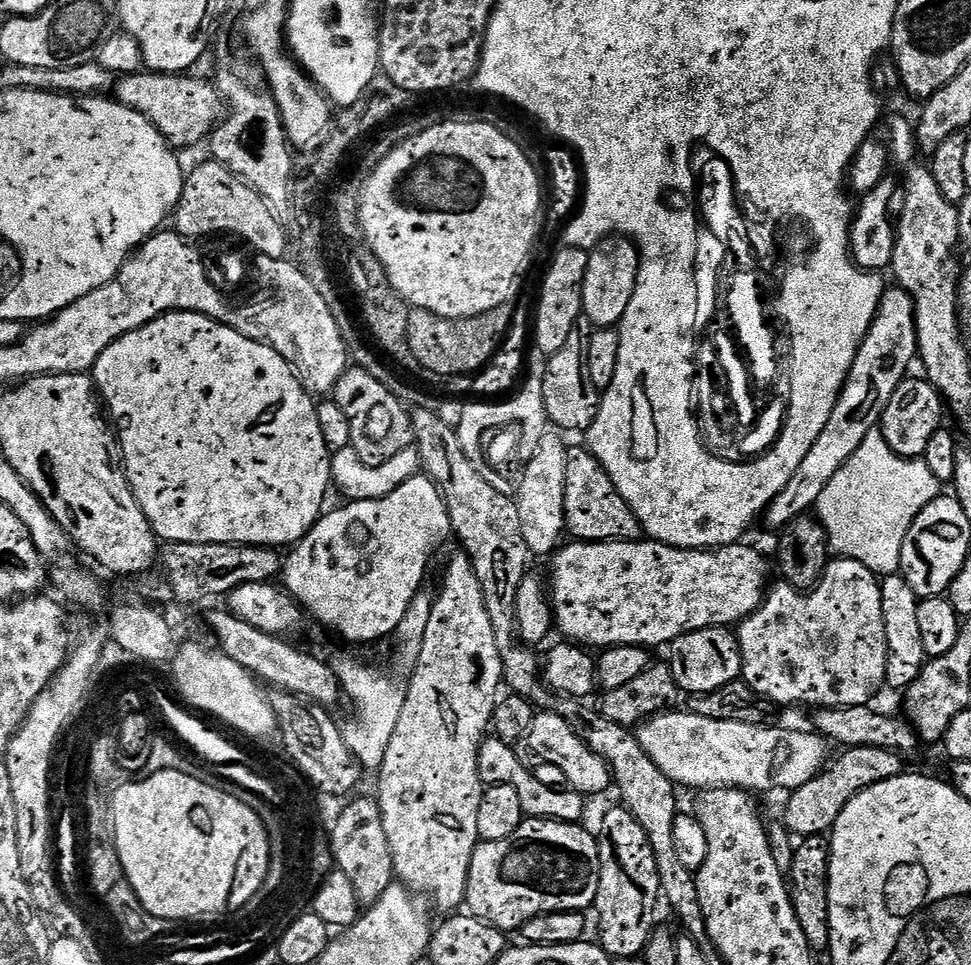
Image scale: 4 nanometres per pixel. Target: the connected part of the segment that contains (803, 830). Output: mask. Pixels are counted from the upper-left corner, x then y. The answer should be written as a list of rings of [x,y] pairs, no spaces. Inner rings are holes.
[[[861,746],[848,748],[836,761],[825,767],[810,782],[795,789],[791,793],[792,805],[785,810],[783,819],[789,832],[797,837],[818,836],[827,833],[836,824],[838,814],[863,788],[889,780],[891,776],[899,776],[905,771],[901,753],[896,750]],[[788,819],[788,820],[787,820]]]

